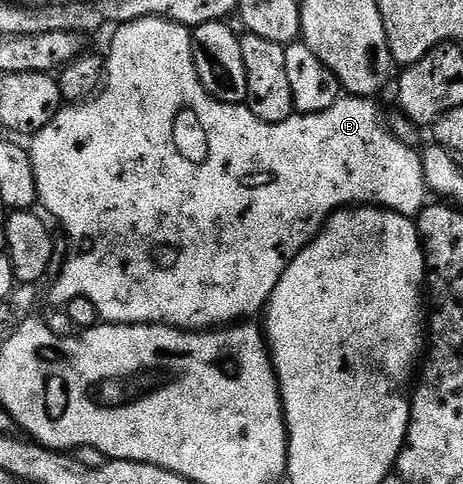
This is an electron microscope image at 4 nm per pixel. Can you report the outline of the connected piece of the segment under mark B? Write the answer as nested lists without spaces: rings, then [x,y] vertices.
[[[146,17],[120,24],[116,30],[107,54],[107,82],[93,98],[62,106],[57,116],[32,136],[33,147],[28,148],[40,206],[45,206],[69,234],[62,272],[49,287],[49,299],[53,305],[67,304],[75,297],[87,297],[106,323],[161,323],[164,327],[177,327],[181,331],[221,329],[264,312],[287,265],[291,265],[293,258],[322,231],[334,211],[364,205],[386,207],[400,215],[417,217],[425,210],[427,184],[422,156],[417,156],[410,144],[401,142],[393,134],[390,124],[381,116],[372,98],[342,97],[331,105],[331,109],[323,109],[314,115],[295,113],[287,121],[278,123],[259,121],[259,117],[255,117],[248,107],[212,99],[207,89],[203,89],[195,69],[190,28],[182,23],[172,23],[169,19]]]

